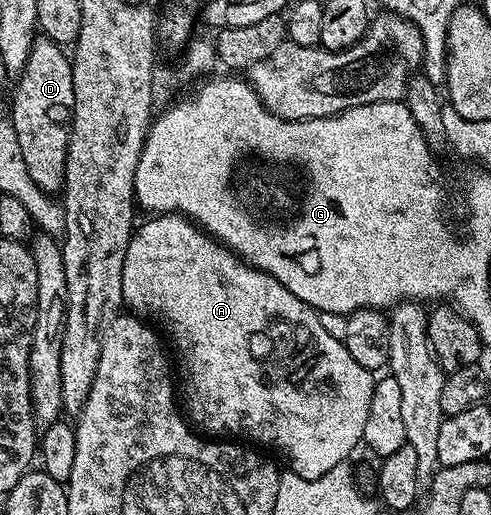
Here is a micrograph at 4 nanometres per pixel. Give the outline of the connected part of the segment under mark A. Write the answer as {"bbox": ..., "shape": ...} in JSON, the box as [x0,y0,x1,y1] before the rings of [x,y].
{"bbox":[123,213,376,481],"shape":[[[177,213],[155,215],[147,220],[151,221],[145,222],[143,226],[140,224],[132,232],[131,242],[125,251],[123,300],[126,308],[132,314],[143,319],[150,318],[160,330],[167,329],[172,343],[179,348],[179,357],[183,360],[181,405],[185,410],[186,420],[200,434],[210,435],[215,439],[239,439],[239,436],[244,433],[249,440],[256,441],[256,443],[251,442],[256,446],[276,445],[287,456],[287,461],[291,464],[288,465],[290,472],[301,475],[301,479],[309,479],[310,481],[321,479],[321,475],[325,475],[325,471],[333,471],[333,467],[344,464],[348,460],[347,456],[355,448],[360,448],[363,440],[365,418],[369,416],[369,403],[373,399],[376,383],[372,370],[361,367],[361,363],[357,363],[357,359],[353,359],[353,355],[349,355],[349,351],[343,346],[342,341],[333,339],[333,335],[328,335],[321,328],[319,313],[312,305],[297,299],[297,295],[293,295],[293,291],[289,291],[284,285],[277,283],[277,279],[273,279],[273,275],[260,269],[254,269],[243,258],[226,249],[215,238],[207,236],[194,221]]]}

